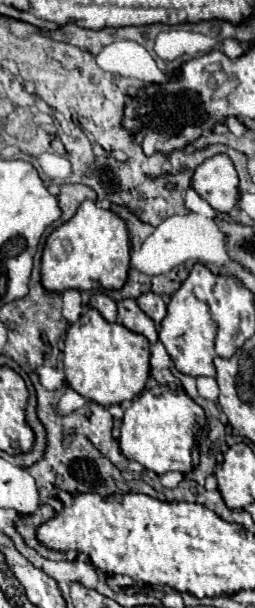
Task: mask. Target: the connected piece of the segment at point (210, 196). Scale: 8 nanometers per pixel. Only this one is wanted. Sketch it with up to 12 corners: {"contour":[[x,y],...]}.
{"contour":[[224,154],[204,160],[192,188],[218,212],[238,202],[238,174]]}

